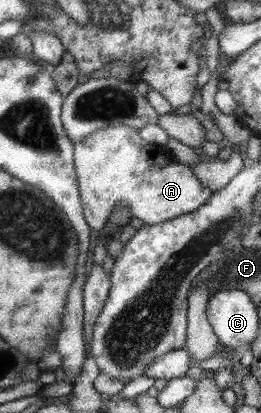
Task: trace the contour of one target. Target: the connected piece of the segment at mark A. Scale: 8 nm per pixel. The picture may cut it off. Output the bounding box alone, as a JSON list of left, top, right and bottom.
[74,125,213,231]

